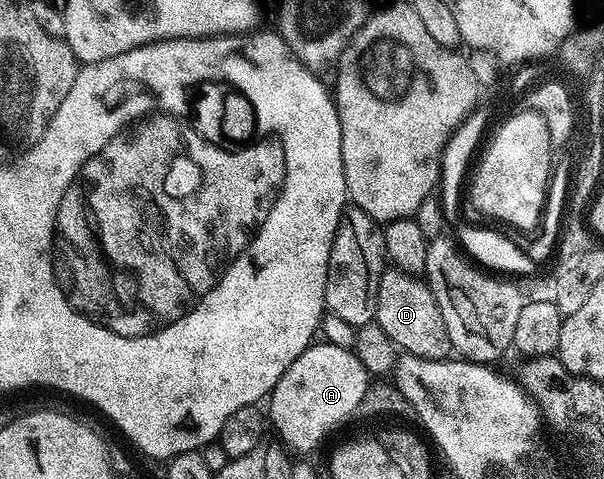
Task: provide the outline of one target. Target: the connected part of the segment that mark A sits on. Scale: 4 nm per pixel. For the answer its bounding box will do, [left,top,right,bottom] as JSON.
[269,341,369,451]

